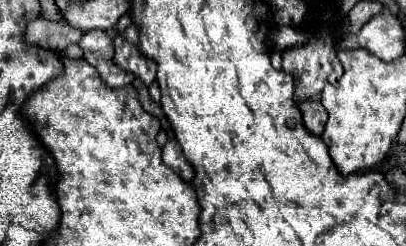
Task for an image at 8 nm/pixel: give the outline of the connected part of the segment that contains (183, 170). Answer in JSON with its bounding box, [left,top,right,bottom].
[161,138,195,182]

